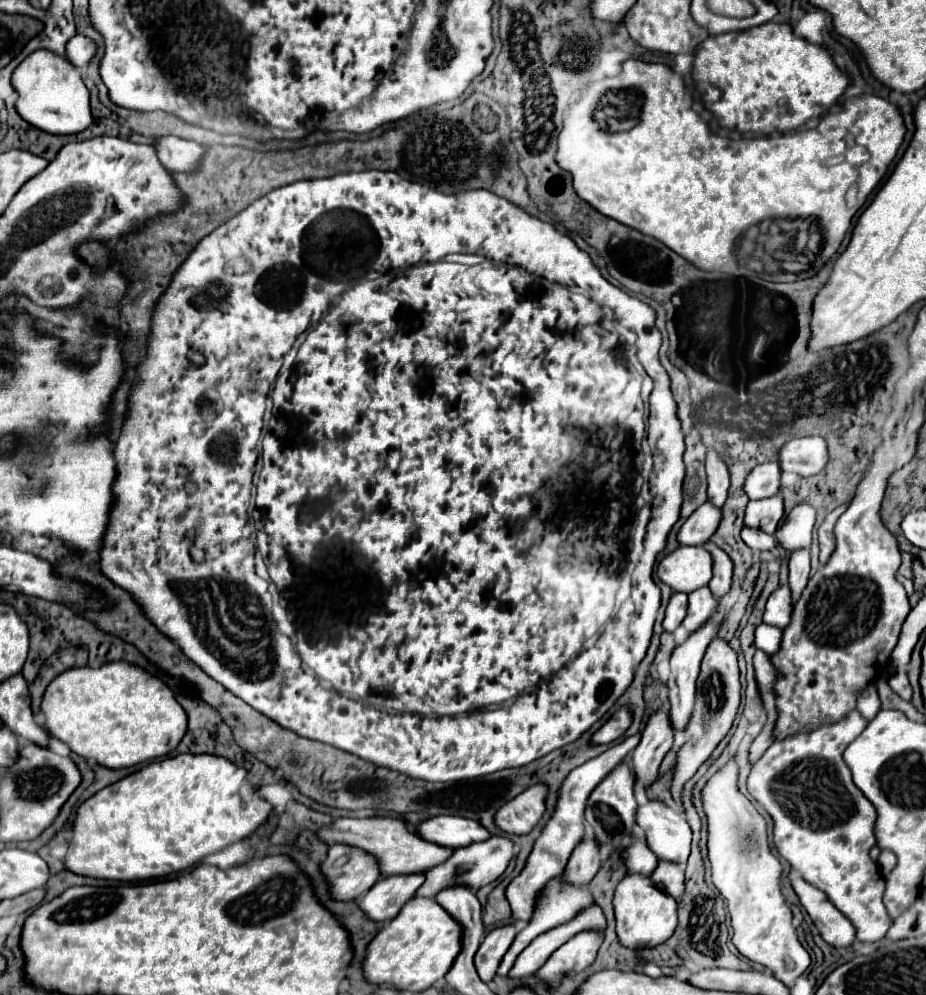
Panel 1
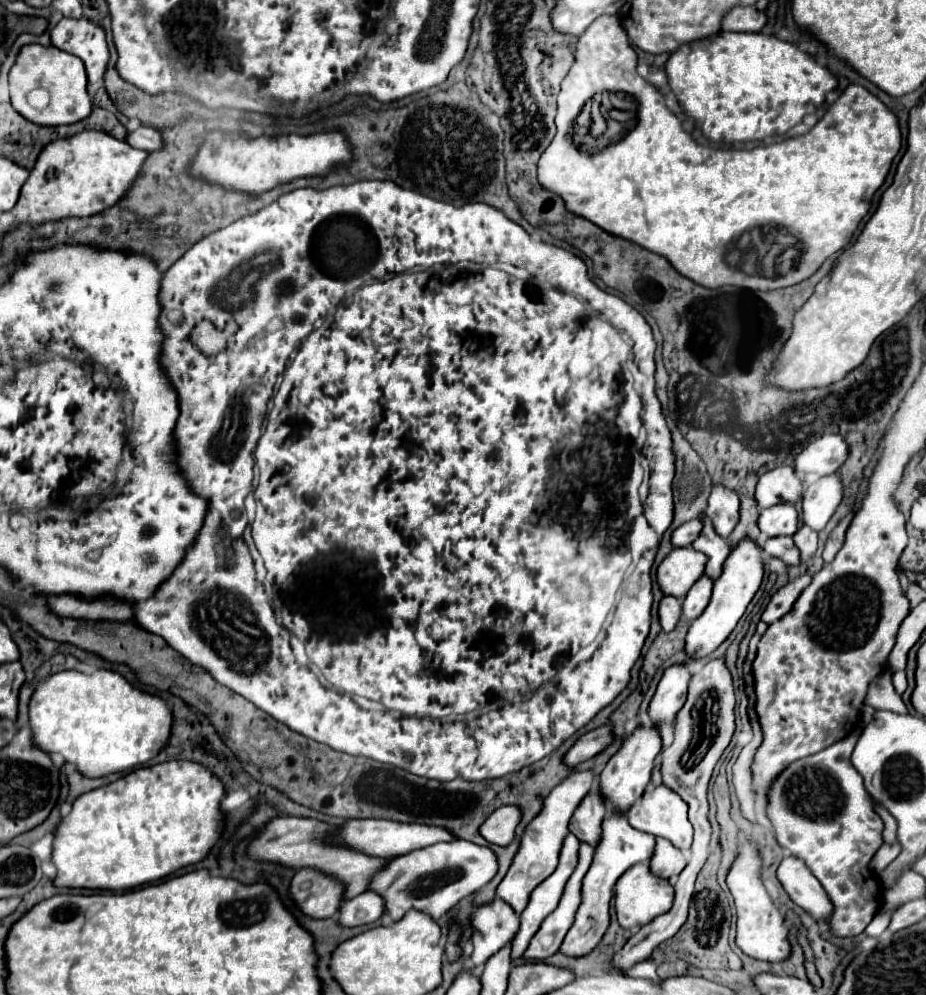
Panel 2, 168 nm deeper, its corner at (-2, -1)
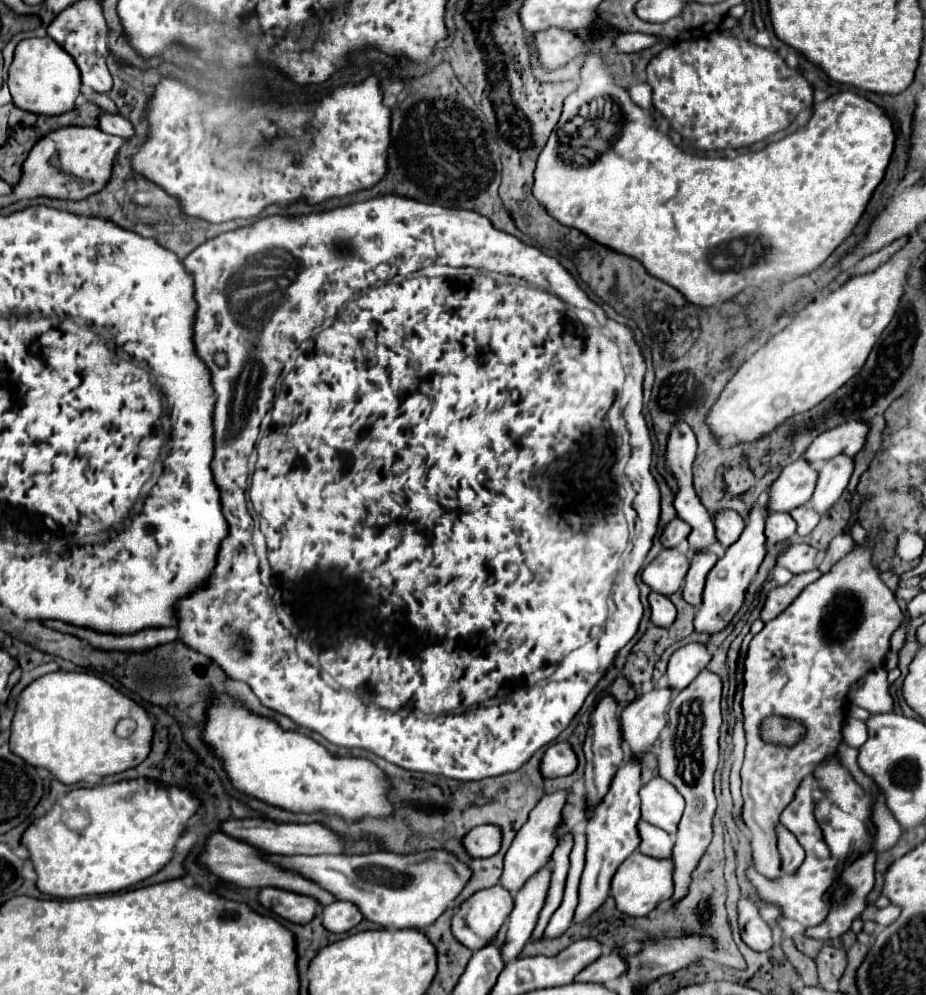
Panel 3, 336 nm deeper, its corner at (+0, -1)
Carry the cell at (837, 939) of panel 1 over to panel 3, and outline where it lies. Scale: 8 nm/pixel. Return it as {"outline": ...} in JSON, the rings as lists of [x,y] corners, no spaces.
{"outline":[[[780,822],[776,824],[776,844],[778,844],[778,852],[782,858],[782,870],[784,872],[796,872],[796,868],[804,862],[804,850],[798,844],[798,840],[792,836],[792,832],[788,832],[788,828],[784,828]]]}

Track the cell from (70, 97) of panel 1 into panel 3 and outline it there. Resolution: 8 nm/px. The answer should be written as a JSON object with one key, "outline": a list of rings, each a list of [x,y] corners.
{"outline":[[[50,36],[28,38],[16,46],[14,62],[8,72],[8,88],[18,108],[44,116],[58,116],[74,108],[74,100],[80,94],[80,72],[74,58]]]}

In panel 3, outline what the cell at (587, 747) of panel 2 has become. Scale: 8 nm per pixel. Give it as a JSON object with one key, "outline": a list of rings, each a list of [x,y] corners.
{"outline":[[[566,742],[552,744],[540,760],[540,774],[544,778],[568,776],[572,770],[576,770],[576,754]]]}

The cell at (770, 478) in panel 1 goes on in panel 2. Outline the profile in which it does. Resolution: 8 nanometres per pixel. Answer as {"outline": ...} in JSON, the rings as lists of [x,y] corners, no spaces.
{"outline":[[[778,466],[772,472],[766,472],[760,476],[756,486],[756,500],[760,508],[770,508],[782,502],[794,504],[798,498],[802,498],[804,486],[796,478],[792,466]]]}

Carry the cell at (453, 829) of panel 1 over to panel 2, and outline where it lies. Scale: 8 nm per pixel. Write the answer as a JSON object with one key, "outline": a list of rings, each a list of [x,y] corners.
{"outline":[[[348,820],[336,834],[336,840],[342,844],[348,844],[360,852],[366,852],[370,856],[402,856],[426,846],[432,846],[434,842],[450,842],[456,840],[456,836],[450,836],[446,828],[434,828],[426,824],[402,824],[394,820]]]}

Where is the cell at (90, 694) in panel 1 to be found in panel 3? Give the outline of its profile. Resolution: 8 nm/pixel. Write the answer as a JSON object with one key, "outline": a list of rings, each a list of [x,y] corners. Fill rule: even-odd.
{"outline":[[[52,672],[28,684],[20,694],[16,714],[12,718],[10,748],[26,764],[46,768],[48,772],[52,772],[56,780],[60,780],[62,784],[76,784],[86,780],[88,776],[112,776],[138,766],[150,752],[152,734],[154,734],[154,722],[148,718],[146,710],[128,696],[124,696],[122,692],[118,692],[116,688],[112,688],[102,678],[82,672]],[[122,718],[132,718],[136,722],[136,730],[126,738],[120,738],[114,732],[116,724]]]}

